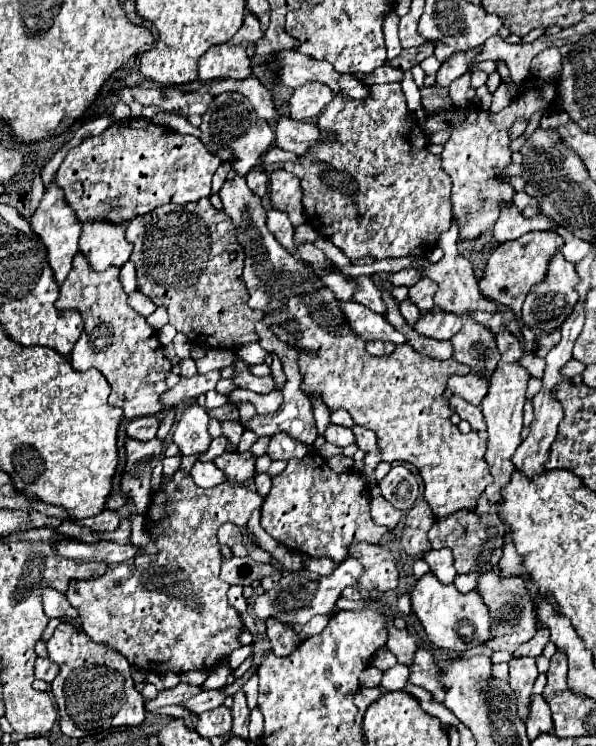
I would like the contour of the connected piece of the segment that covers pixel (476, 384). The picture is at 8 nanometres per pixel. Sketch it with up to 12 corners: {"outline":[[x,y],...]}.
{"outline":[[478,374],[450,376],[446,386],[474,406],[488,392]]}

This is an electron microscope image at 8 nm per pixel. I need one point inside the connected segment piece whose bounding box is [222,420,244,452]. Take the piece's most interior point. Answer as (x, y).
(233, 430)

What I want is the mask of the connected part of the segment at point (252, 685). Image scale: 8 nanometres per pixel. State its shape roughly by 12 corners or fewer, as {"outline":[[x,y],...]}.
{"outline":[[258,674],[250,676],[244,684],[248,708],[256,708]]}

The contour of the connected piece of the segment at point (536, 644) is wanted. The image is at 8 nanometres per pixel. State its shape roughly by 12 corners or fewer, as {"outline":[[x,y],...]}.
{"outline":[[536,630],[530,642],[518,646],[518,656],[542,654],[550,640],[550,630]]}

